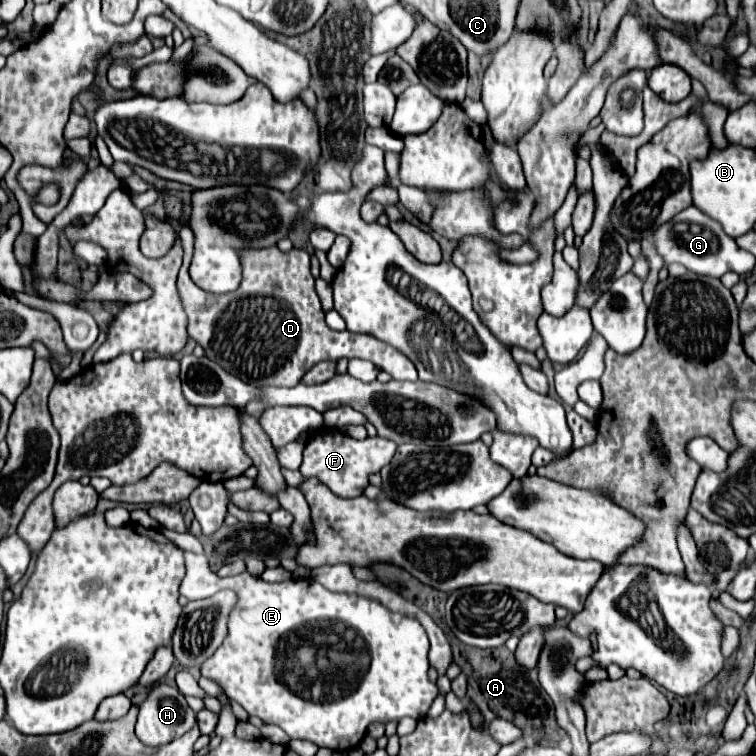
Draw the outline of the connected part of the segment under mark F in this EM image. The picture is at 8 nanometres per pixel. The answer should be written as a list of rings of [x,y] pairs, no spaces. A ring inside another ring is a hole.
[[[321,428],[311,434],[305,452],[303,452],[303,464],[301,464],[301,474],[305,478],[319,478],[323,484],[327,484],[337,496],[343,498],[355,498],[361,496],[363,490],[369,486],[369,476],[381,472],[385,464],[393,458],[397,450],[397,444],[391,440],[385,440],[381,436],[367,436],[365,440],[355,440],[347,436],[341,430],[335,428]]]

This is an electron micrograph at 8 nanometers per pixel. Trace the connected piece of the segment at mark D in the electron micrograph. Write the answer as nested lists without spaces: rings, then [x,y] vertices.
[[[161,190],[165,212],[177,220],[183,242],[183,266],[179,272],[177,288],[189,316],[189,336],[203,346],[205,356],[221,364],[225,372],[245,380],[253,386],[293,386],[299,384],[303,374],[321,360],[363,358],[371,360],[377,368],[389,372],[395,380],[417,380],[413,362],[393,346],[353,332],[337,332],[325,324],[325,314],[315,292],[315,278],[309,270],[309,254],[301,248],[281,252],[273,248],[241,248],[243,280],[237,290],[227,294],[211,294],[201,290],[189,278],[189,264],[193,256],[195,236],[189,220],[183,216],[183,202]]]

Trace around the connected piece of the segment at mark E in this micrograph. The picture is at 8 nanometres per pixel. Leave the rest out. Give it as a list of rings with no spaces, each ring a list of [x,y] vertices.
[[[187,550],[183,554],[185,554],[187,574],[185,574],[183,582],[181,582],[181,594],[187,600],[201,600],[201,598],[205,598],[209,594],[215,594],[215,592],[223,590],[223,588],[231,588],[239,596],[239,602],[233,608],[231,616],[229,616],[229,634],[223,640],[221,648],[217,648],[217,652],[209,660],[205,660],[205,664],[201,668],[201,674],[205,678],[211,678],[211,680],[219,682],[223,686],[225,694],[231,700],[239,702],[249,712],[249,716],[259,716],[265,724],[275,724],[275,726],[283,728],[289,738],[309,740],[309,742],[315,742],[321,748],[331,748],[335,752],[337,750],[347,752],[347,750],[359,746],[359,742],[363,740],[363,736],[367,732],[367,726],[373,724],[373,722],[387,724],[389,720],[401,720],[405,716],[411,716],[415,720],[421,720],[427,714],[431,702],[437,696],[437,686],[431,684],[429,678],[427,678],[427,670],[429,670],[429,660],[427,660],[429,640],[425,636],[425,628],[415,618],[409,618],[409,616],[403,616],[403,614],[395,614],[389,608],[385,608],[383,604],[379,604],[377,600],[371,600],[371,598],[365,598],[365,596],[359,596],[359,594],[331,592],[331,590],[323,588],[313,578],[305,578],[305,580],[285,580],[285,582],[275,582],[275,584],[269,584],[269,582],[261,580],[259,576],[251,576],[249,572],[237,574],[237,576],[229,576],[229,578],[219,578],[217,574],[211,572],[209,562],[205,560],[203,554],[187,552]]]

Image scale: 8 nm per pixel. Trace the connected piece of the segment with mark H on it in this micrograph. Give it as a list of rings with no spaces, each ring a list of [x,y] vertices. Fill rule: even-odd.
[[[157,684],[157,686],[151,688],[147,700],[139,708],[135,734],[145,746],[157,748],[157,746],[169,744],[171,740],[181,738],[185,732],[189,732],[189,728],[193,728],[193,724],[195,724],[195,712],[189,708],[189,704],[185,702],[183,694],[173,686]]]

